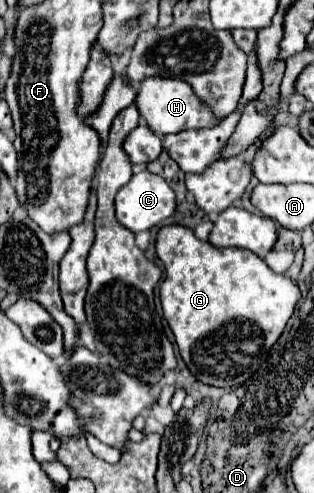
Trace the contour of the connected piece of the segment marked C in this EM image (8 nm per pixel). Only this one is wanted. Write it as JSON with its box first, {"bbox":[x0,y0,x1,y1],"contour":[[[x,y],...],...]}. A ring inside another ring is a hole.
{"bbox":[116,170,176,232],"contour":[[[148,170],[134,174],[132,180],[126,186],[122,186],[116,194],[116,218],[120,224],[124,224],[132,232],[150,230],[152,226],[158,226],[168,216],[172,216],[174,210],[176,210],[174,190],[166,184],[164,178],[160,178]]]}

